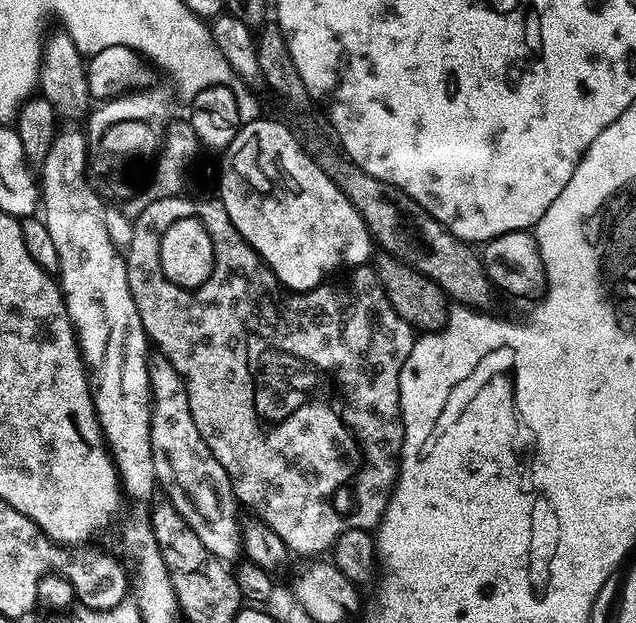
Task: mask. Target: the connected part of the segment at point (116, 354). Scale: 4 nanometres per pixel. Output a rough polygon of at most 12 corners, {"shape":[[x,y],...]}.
{"shape":[[60,125],[41,221],[124,491],[157,484],[149,339],[126,257]]}

